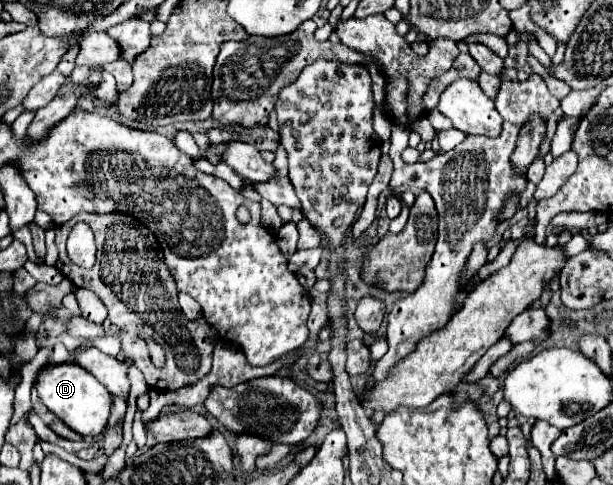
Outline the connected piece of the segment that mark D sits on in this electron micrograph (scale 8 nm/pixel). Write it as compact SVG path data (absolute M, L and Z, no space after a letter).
M63 362L43 366L33 384L41 402L75 432L83 436L97 436L107 426L107 418L111 412L111 394L105 390L103 384L95 380L95 376L91 376L79 364Z

